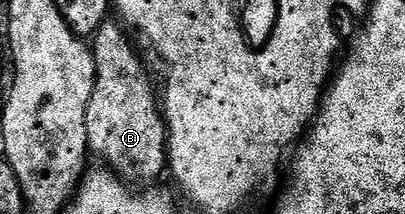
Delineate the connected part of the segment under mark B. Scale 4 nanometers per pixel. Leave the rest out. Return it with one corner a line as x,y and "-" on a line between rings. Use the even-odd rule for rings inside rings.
115,20
104,22
93,35
95,83
85,112
87,149
124,182
151,184
154,178
165,174
167,127
157,101
156,87
155,90
151,87
146,68
139,66
136,47
123,44
126,38
124,27

